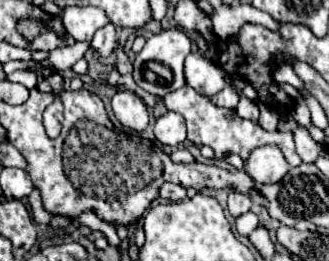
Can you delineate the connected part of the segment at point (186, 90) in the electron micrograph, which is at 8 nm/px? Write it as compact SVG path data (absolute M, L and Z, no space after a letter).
M183 86L183 88L175 90L175 92L169 92L163 98L163 102L165 102L167 110L179 112L185 118L185 122L187 122L187 138L195 146L211 146L217 160L223 160L225 154L237 154L243 160L247 160L249 154L251 154L251 142L269 142L269 144L275 144L277 148L281 148L281 152L285 154L285 158L287 158L287 162L291 166L299 166L301 164L301 158L295 152L295 142L293 142L293 134L291 132L281 132L281 130L267 132L267 130L263 130L259 126L259 122L239 118L237 112L231 110L231 108L215 106L211 102L211 98L207 98L203 94L197 94L191 86Z

